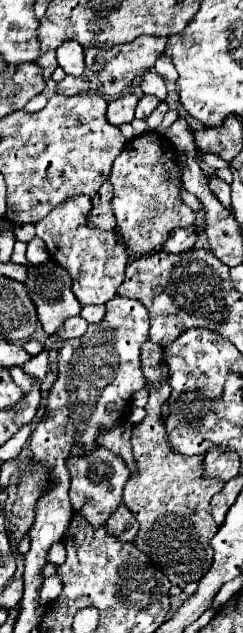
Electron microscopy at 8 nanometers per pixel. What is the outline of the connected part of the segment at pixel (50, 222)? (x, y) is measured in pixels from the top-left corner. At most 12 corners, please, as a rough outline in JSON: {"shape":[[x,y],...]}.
{"shape":[[90,195],[36,223],[76,299],[106,303],[130,261],[120,231],[88,225]]}

